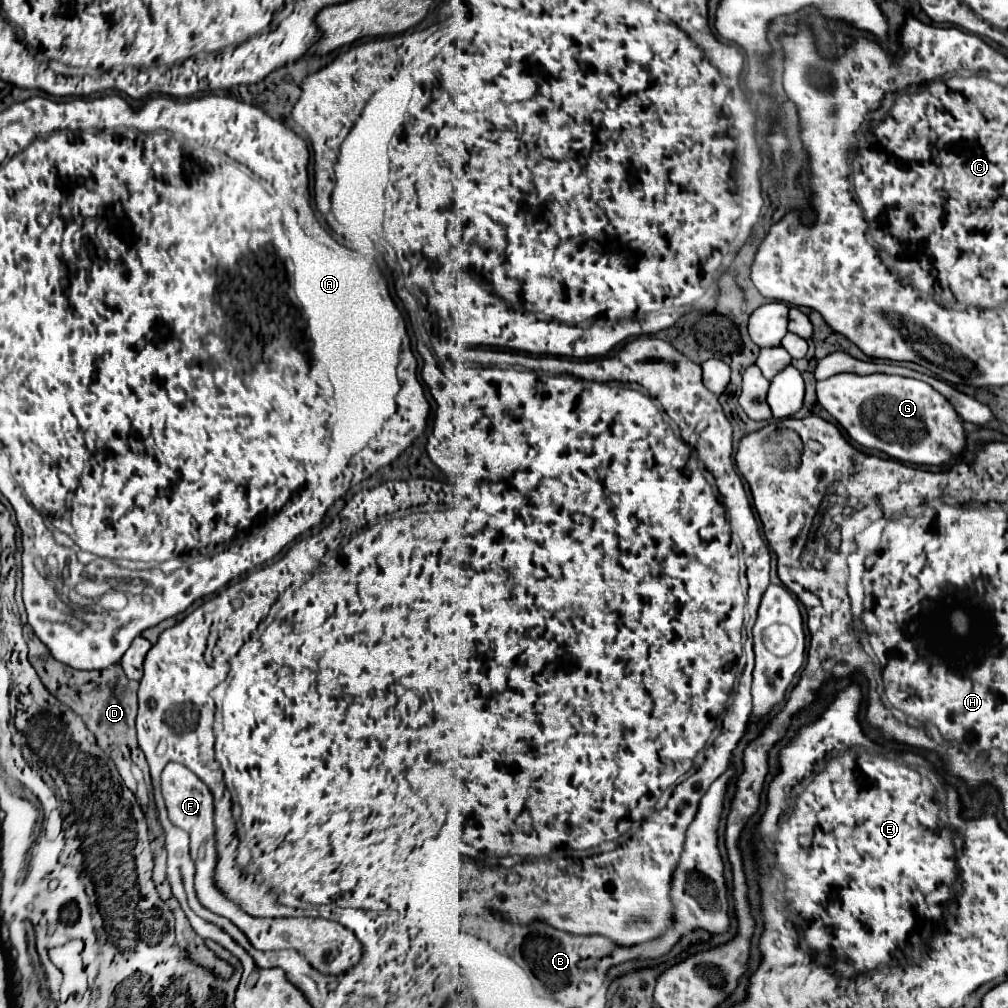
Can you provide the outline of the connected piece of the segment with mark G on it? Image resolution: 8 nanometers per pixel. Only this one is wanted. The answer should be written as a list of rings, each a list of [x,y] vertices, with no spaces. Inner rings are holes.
[[[839,373],[817,383],[819,403],[835,417],[847,435],[861,447],[887,453],[891,459],[913,465],[945,465],[951,455],[967,447],[963,417],[929,383],[897,375]],[[881,417],[887,417],[879,423]]]

